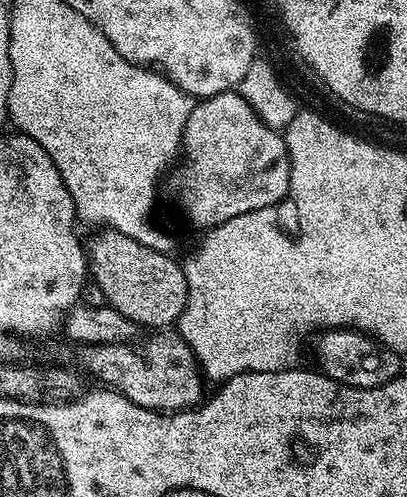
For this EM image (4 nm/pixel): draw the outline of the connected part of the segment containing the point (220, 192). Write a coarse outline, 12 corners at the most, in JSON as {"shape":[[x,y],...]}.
{"shape":[[243,95],[192,105],[170,178],[203,232],[288,197],[286,137]]}

